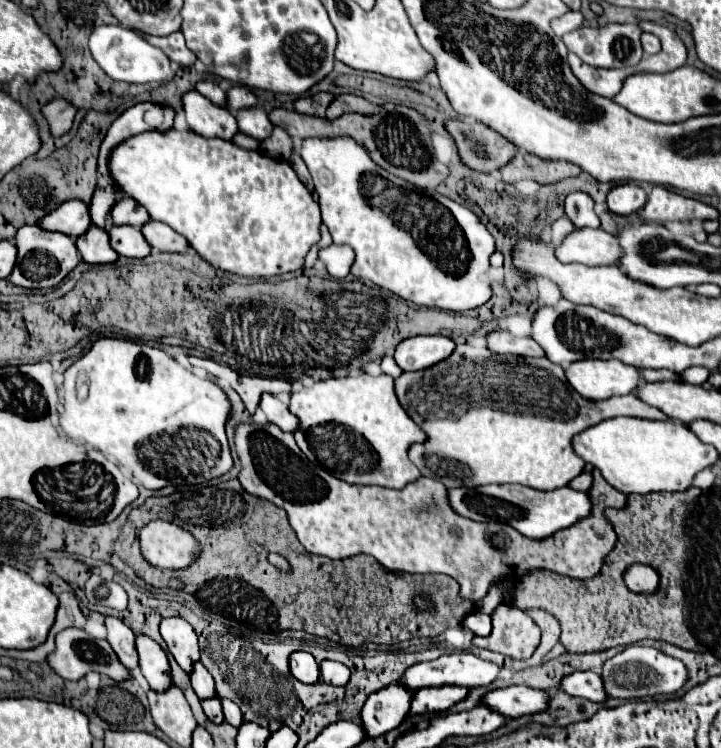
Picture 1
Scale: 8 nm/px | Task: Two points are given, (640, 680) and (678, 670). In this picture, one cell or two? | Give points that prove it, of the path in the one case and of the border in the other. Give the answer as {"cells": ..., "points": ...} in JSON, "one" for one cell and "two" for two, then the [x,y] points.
{"cells":"one","points":[[677,680]]}

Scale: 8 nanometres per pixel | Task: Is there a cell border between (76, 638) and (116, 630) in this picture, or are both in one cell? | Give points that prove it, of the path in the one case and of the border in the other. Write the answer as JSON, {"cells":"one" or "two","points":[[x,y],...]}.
{"cells":"two","points":[[107,639],[121,664],[131,671]]}

